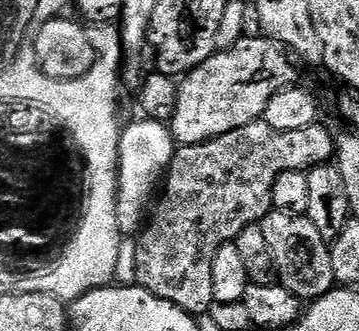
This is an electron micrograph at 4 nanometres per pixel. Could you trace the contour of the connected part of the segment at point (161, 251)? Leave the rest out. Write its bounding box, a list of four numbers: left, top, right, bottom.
[137,120,336,315]

